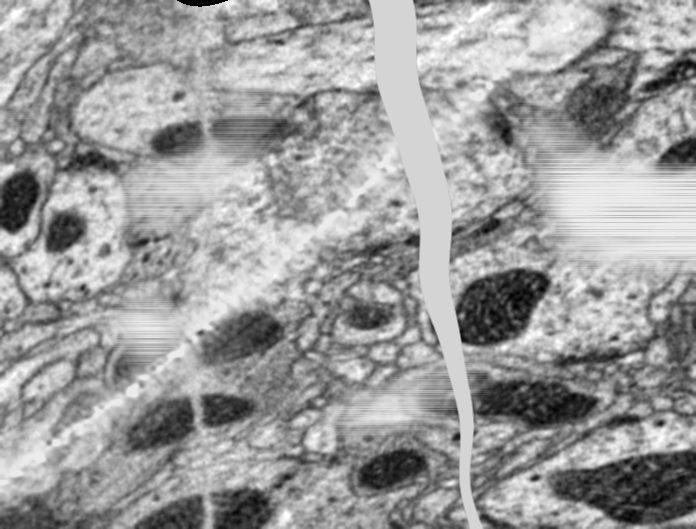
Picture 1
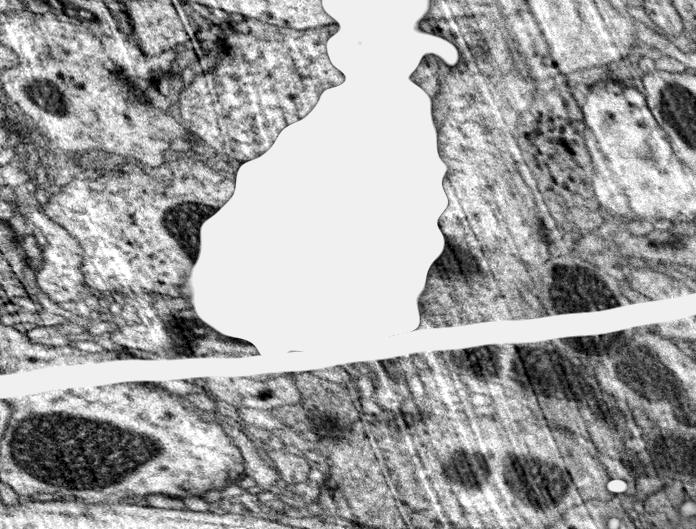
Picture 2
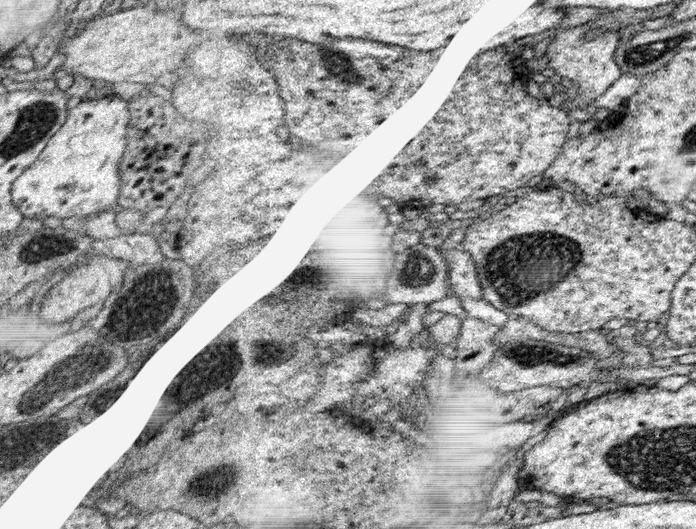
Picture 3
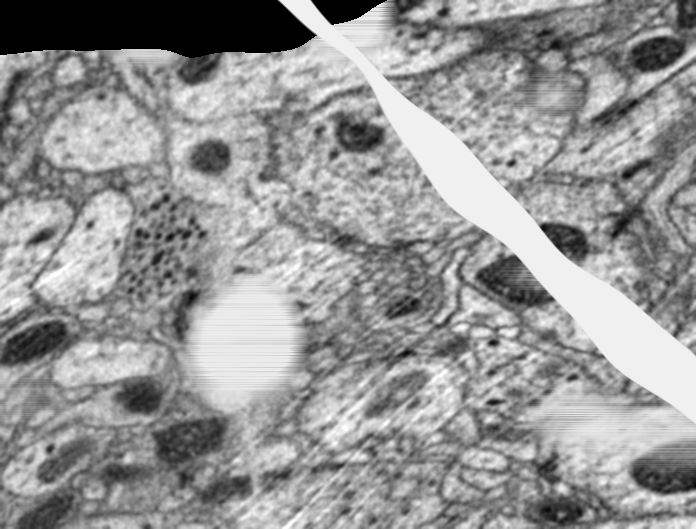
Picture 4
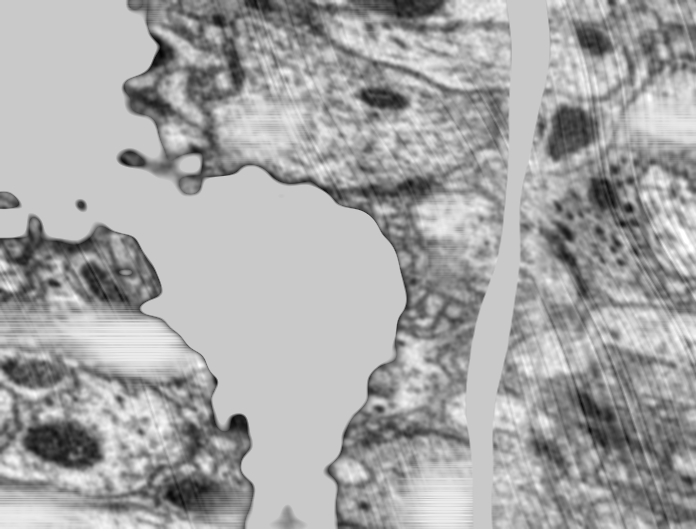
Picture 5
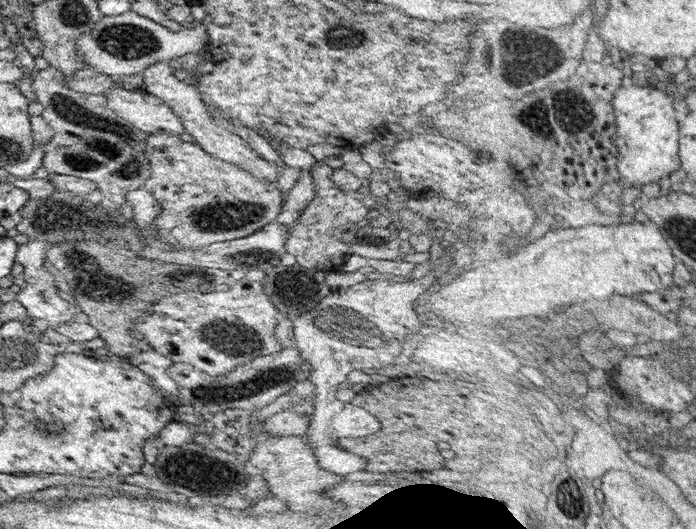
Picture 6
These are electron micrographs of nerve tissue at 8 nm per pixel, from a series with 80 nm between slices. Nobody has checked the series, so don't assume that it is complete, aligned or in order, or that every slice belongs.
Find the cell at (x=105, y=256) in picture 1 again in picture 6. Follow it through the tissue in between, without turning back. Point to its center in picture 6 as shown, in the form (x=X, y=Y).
(x=649, y=145)

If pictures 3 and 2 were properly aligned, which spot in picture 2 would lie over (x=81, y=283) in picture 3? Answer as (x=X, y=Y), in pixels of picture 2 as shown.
(x=650, y=276)

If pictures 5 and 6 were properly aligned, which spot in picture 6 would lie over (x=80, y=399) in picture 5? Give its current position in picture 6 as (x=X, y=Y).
(x=57, y=378)

